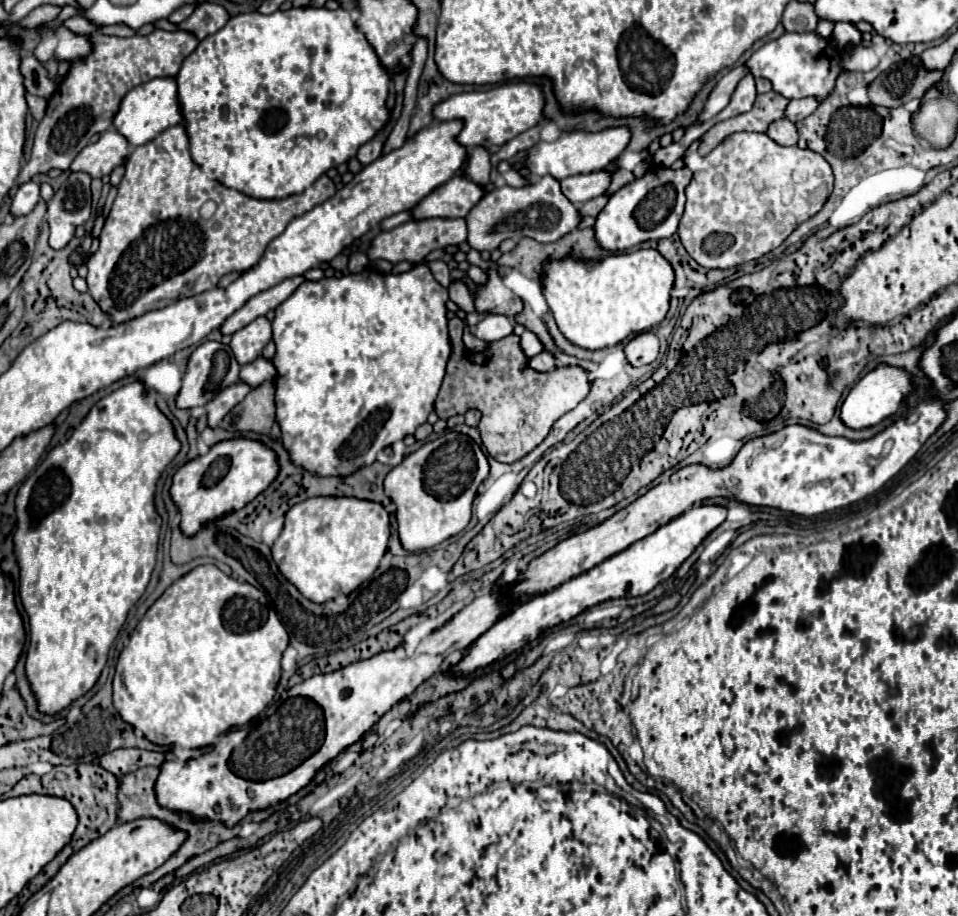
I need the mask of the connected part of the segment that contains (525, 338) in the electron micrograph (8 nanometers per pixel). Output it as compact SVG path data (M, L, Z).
M515 325L513 333L517 333L517 335L521 337L521 349L523 349L523 353L525 353L525 355L535 357L537 353L541 353L541 351L543 351L543 343L541 343L541 339L539 339L533 331L525 329L523 325Z

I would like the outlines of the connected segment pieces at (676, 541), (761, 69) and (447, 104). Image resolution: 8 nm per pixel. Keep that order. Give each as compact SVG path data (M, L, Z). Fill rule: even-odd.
M723 505L691 507L689 511L671 519L667 525L659 527L655 533L647 535L645 539L635 541L631 547L623 549L621 553L613 555L611 559L605 559L603 563L595 565L593 569L561 583L559 587L555 587L547 593L541 593L541 595L527 599L523 605L519 605L507 617L497 621L485 635L481 635L465 651L465 657L457 665L453 665L453 671L461 673L461 675L469 675L477 667L485 667L495 661L501 661L511 651L541 637L547 629L577 617L579 613L583 613L585 609L589 609L597 603L603 603L609 599L621 599L621 597L639 597L639 595L649 593L661 581L669 579L683 565L683 561L697 549L697 545L725 521L725 517L727 517L727 509Z
M785 33L783 37L769 41L759 51L755 51L745 67L755 77L765 77L773 83L773 89L789 99L801 99L815 95L823 101L835 87L835 79L841 69L841 53L831 39L819 39L815 33Z
M515 81L515 83L503 83L489 91L473 91L473 93L459 93L451 95L447 101L439 103L433 111L435 119L449 121L449 119L463 119L465 127L459 133L457 141L465 147L491 147L491 145L505 145L515 135L535 127L543 119L545 109L545 95L543 87L537 83L527 81Z

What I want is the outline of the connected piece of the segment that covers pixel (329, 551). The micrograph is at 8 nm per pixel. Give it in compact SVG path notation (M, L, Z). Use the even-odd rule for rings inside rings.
M311 497L293 505L285 515L285 527L273 543L273 559L279 571L311 601L325 603L341 593L351 593L379 567L389 539L389 513L381 503L355 497Z

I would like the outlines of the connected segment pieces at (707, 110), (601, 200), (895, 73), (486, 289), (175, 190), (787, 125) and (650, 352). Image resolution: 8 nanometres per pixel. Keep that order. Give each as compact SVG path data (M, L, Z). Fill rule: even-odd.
M743 65L739 67L733 67L727 75L721 77L721 81L715 85L715 89L709 93L705 105L703 105L703 111L699 113L699 119L697 119L697 125L705 123L705 121L711 121L719 111L723 111L739 83L739 79L747 73L747 69Z
M605 193L605 195L599 195L599 197L589 199L587 203L579 205L581 215L585 215L585 217L597 217L597 215L599 215L599 211L601 211L601 209L607 205L607 199L609 199L609 195Z
M919 57L891 65L869 85L873 105L899 107L911 99L921 99L929 87L941 79L941 71L927 71Z
M495 269L487 271L489 281L487 285L479 285L479 293L475 297L477 311L489 311L489 313L505 313L515 315L521 311L521 301L517 295L513 295L501 281Z
M169 127L153 141L135 147L127 159L127 171L105 219L99 249L87 263L89 293L115 323L123 323L177 299L215 289L223 275L257 265L267 245L285 231L291 219L333 195L335 185L327 175L321 175L303 193L285 199L255 199L223 187L191 159L185 127ZM209 199L217 203L217 211L211 219L203 219L199 209Z
M787 117L777 119L775 123L771 123L771 127L767 129L767 135L777 141L779 145L797 145L797 129L795 123L789 121Z
M643 331L639 335L635 335L627 347L625 347L625 355L627 355L627 361L635 367L639 365L647 365L647 363L653 363L659 355L659 339L653 331Z

